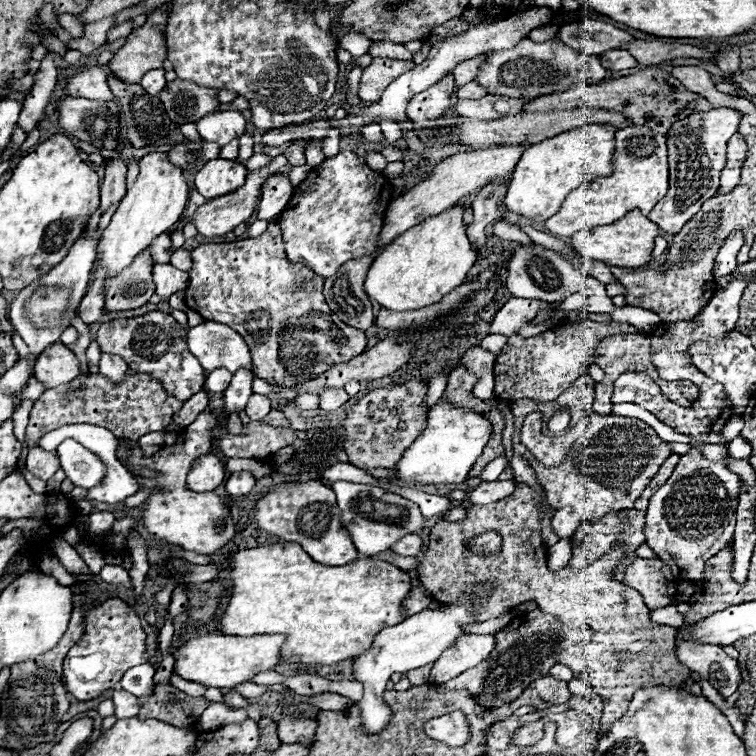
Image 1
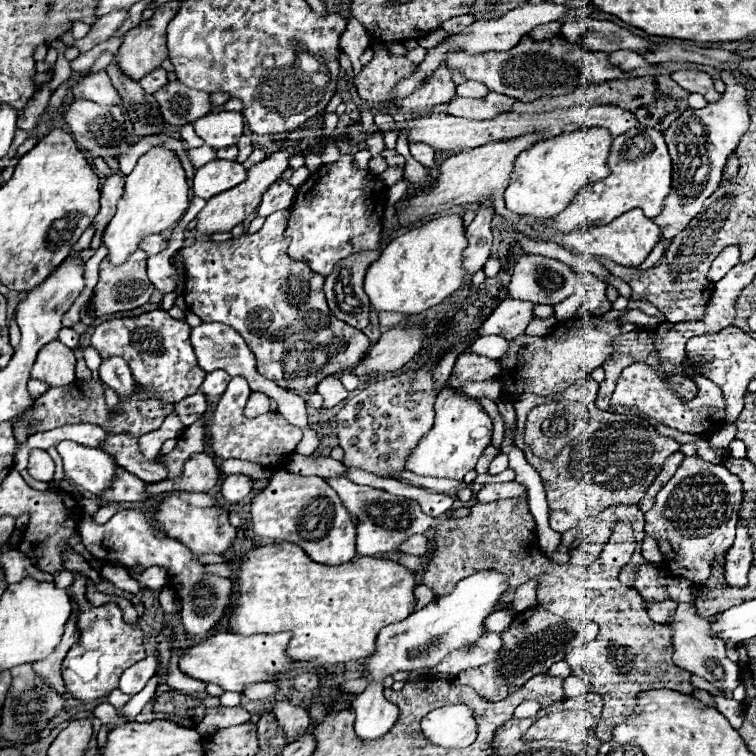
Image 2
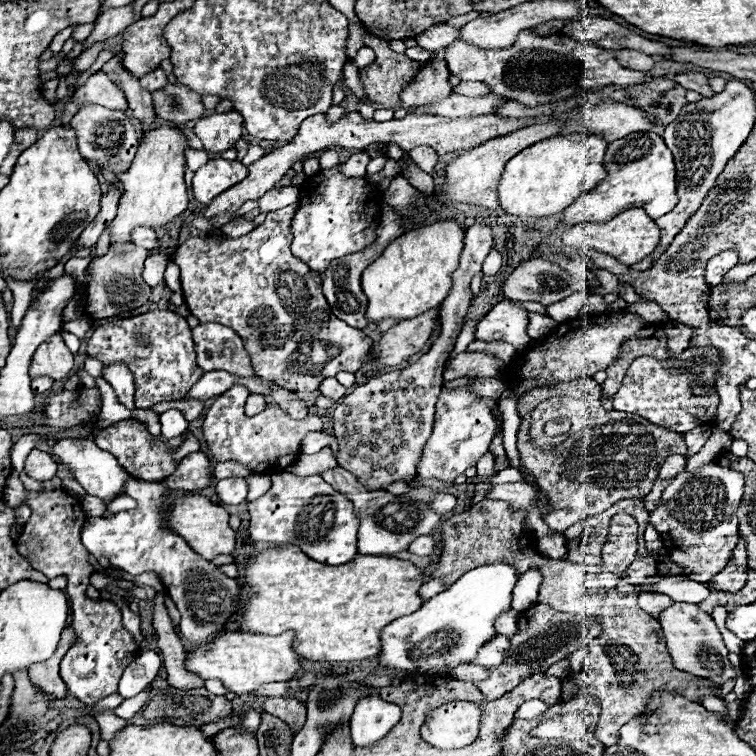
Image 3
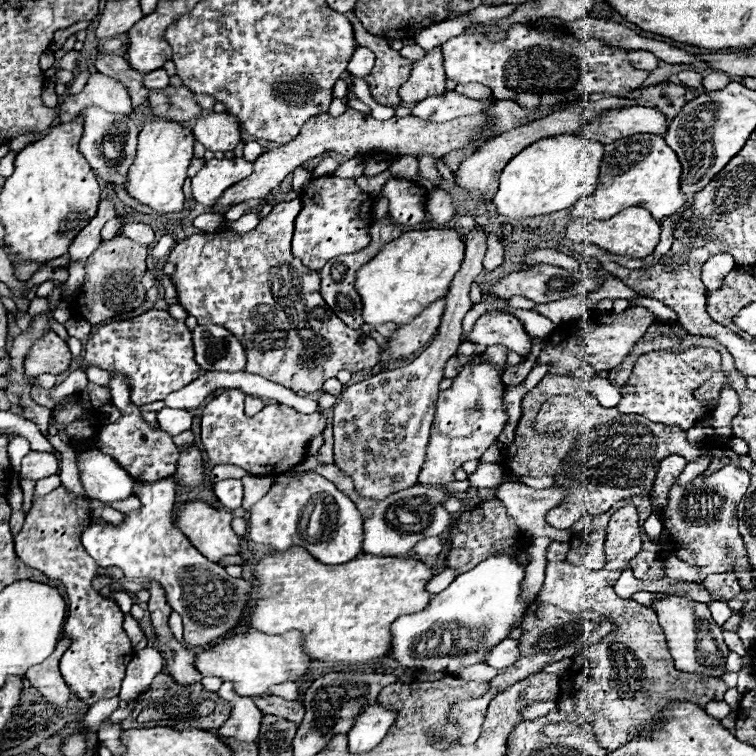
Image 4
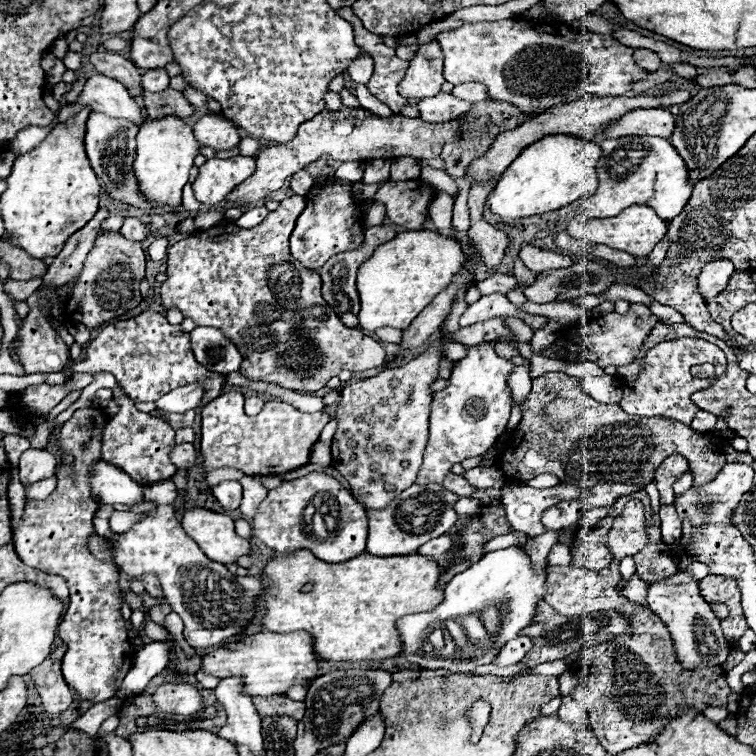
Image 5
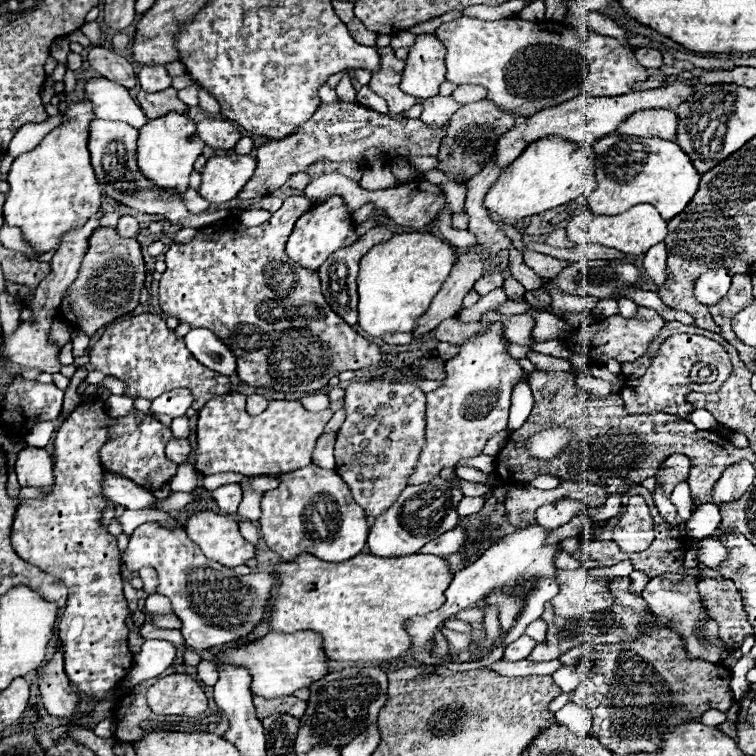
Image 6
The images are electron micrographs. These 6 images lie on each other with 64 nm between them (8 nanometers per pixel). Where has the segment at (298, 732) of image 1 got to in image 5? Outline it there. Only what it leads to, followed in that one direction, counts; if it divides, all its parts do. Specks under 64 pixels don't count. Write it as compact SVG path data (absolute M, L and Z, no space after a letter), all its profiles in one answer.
M256 696L254 704L262 718L264 716L290 716L294 720L302 720L304 716L304 702L296 702L284 696L268 696L268 698Z

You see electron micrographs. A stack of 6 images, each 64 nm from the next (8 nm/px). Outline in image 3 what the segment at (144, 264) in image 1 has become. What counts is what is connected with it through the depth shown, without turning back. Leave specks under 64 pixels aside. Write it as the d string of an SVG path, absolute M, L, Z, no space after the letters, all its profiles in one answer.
M128 244L124 254L118 254L114 248L110 248L108 254L100 256L92 262L92 280L88 284L88 296L86 296L86 314L90 318L94 318L94 320L110 318L120 312L140 308L148 302L152 288L142 280L144 260L148 254L150 252L144 248Z

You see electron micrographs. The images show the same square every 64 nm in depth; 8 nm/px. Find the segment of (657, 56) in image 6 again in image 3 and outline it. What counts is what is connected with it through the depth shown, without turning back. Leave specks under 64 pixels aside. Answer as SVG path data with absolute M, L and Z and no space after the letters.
M618 50L618 62L624 68L640 70L640 72L648 72L654 66L652 56L644 54L644 52L638 52L638 50Z

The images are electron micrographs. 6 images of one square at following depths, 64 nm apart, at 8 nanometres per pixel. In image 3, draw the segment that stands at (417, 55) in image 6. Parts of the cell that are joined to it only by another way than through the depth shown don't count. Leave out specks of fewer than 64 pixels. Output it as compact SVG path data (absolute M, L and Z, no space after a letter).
M434 52L430 62L424 68L420 68L418 76L408 84L408 88L402 90L402 104L406 108L416 108L422 104L434 104L438 100L444 100L452 92L448 78L450 72L446 68L442 52Z

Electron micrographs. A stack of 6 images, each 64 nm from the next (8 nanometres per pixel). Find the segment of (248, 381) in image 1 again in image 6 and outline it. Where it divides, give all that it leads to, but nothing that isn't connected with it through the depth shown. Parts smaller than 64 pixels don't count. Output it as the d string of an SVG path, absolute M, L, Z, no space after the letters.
M230 392L216 396L200 408L196 432L198 448L194 454L196 468L202 474L240 472L244 476L278 476L304 468L310 464L314 444L330 418L330 410L308 412L294 400L272 400L262 414L248 416L244 410L244 394Z

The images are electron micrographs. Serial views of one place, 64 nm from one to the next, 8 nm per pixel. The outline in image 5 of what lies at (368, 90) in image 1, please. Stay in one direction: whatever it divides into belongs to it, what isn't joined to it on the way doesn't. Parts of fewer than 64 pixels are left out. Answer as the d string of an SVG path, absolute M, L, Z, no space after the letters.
M342 8L338 10L338 14L348 20L352 26L354 26L354 38L356 38L356 44L370 52L372 58L374 58L374 74L372 78L368 80L368 90L380 100L384 102L386 106L392 108L392 112L400 112L404 106L408 106L410 102L406 98L402 98L398 94L398 84L402 82L404 78L404 72L408 68L408 60L400 60L396 56L396 50L394 48L388 48L380 36L374 36L370 32L364 30L362 22L352 14L350 8Z

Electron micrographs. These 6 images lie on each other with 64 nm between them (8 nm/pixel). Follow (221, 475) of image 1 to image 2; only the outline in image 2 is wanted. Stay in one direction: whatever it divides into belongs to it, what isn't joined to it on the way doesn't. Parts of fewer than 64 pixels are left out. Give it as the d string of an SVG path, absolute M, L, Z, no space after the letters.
M196 454L184 464L184 474L176 480L162 480L158 484L150 484L146 488L148 496L172 492L172 490L186 490L186 492L208 492L220 480L220 470L212 456Z

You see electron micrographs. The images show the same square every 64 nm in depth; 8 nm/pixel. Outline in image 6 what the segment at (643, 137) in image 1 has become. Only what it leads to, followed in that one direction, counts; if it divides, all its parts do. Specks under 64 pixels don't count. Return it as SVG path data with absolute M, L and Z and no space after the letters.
M614 134L598 140L594 150L598 188L588 198L588 210L592 214L616 216L636 204L652 204L664 220L672 220L686 208L698 190L700 174L696 174L692 162L676 142Z

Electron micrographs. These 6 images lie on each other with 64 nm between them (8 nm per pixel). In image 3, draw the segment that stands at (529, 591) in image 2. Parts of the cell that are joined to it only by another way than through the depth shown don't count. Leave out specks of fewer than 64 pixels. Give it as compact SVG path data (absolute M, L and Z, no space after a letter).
M530 570L518 578L514 592L512 592L512 610L524 612L536 602L538 588L542 582L542 576L538 576L538 574L540 574L538 570Z

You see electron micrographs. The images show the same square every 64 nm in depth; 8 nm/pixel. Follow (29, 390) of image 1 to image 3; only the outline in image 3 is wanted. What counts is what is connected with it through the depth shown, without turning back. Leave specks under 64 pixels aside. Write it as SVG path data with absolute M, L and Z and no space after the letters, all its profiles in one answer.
M47 376L33 378L31 380L31 389L35 395L43 393L53 386L53 380Z

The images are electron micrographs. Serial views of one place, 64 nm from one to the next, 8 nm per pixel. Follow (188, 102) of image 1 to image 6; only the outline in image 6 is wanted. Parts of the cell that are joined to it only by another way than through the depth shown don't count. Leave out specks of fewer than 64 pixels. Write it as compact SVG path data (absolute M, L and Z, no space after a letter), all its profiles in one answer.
M166 88L166 90L154 92L154 94L140 90L138 102L150 120L160 118L168 112L178 112L178 114L188 112L188 106L178 98L178 92L174 88Z

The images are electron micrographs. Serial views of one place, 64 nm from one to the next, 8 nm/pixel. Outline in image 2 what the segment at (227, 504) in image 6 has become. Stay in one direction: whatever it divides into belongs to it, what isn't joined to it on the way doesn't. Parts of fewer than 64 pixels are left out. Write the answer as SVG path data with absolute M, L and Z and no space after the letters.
M232 474L224 480L222 484L222 494L228 502L242 502L250 492L252 492L252 484L254 480L248 478L248 476L242 476L242 474Z

